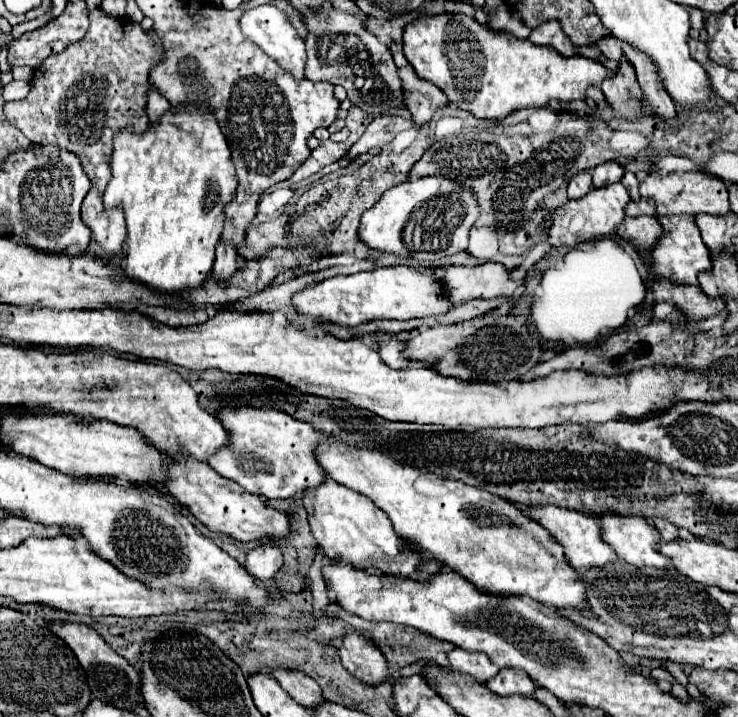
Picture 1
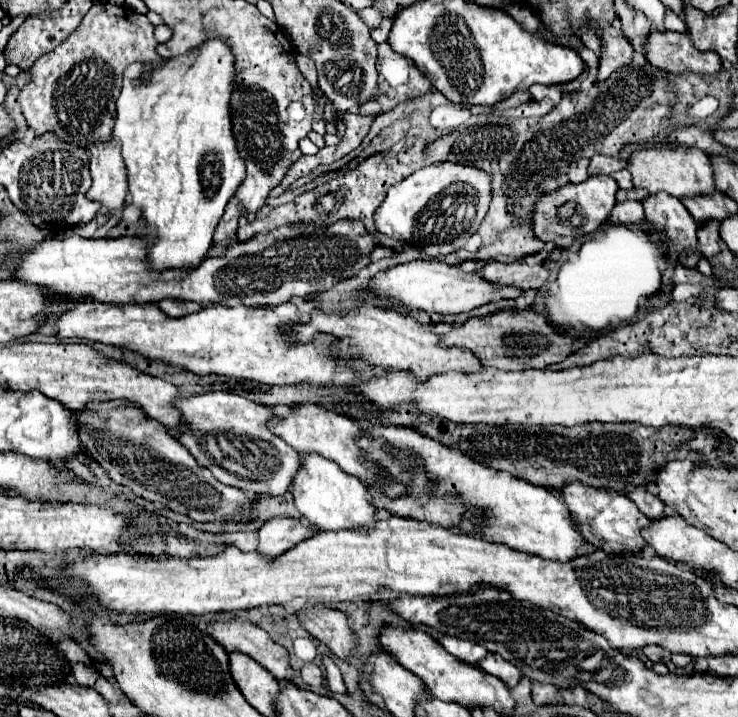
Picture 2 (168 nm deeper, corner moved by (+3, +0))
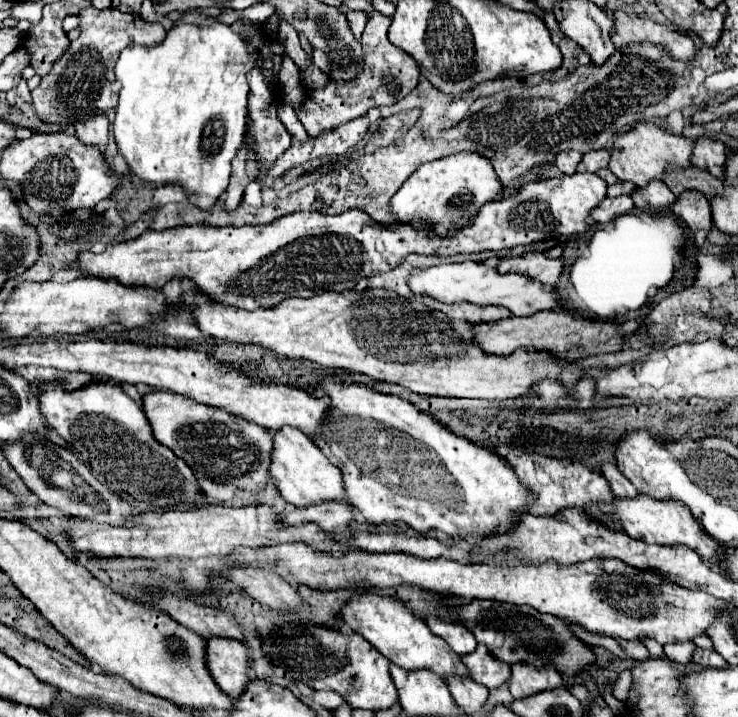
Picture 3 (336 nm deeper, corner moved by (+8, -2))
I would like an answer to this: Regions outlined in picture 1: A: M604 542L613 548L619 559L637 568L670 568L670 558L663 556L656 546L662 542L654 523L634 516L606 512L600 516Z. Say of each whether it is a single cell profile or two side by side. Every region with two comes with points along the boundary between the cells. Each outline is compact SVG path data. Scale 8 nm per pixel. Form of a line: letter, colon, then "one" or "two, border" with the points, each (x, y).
A: one

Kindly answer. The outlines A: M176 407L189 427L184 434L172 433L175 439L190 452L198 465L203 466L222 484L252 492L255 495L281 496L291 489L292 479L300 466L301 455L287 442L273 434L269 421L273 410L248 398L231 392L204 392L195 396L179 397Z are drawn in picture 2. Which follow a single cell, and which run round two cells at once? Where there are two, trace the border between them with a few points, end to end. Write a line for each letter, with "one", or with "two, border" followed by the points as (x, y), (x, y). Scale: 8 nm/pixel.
A: one

